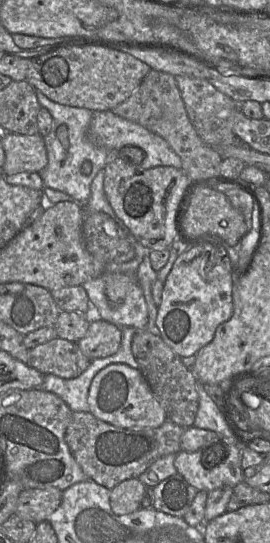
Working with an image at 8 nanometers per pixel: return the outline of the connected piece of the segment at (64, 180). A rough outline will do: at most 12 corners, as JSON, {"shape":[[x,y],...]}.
{"shape":[[51,101],[45,187],[87,203],[124,146],[138,165],[182,168],[164,138],[116,115]]}

